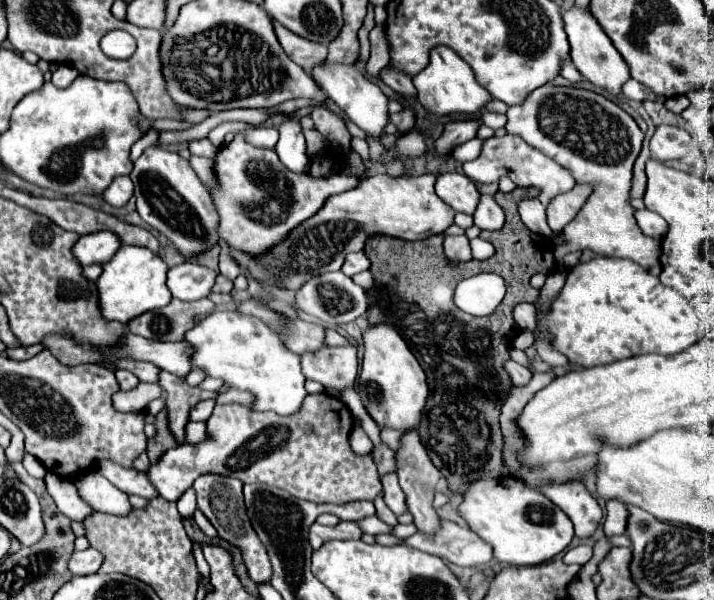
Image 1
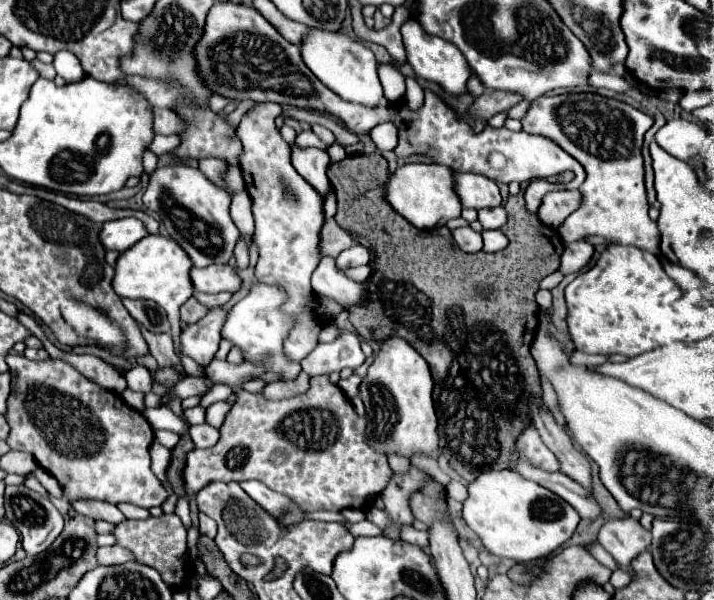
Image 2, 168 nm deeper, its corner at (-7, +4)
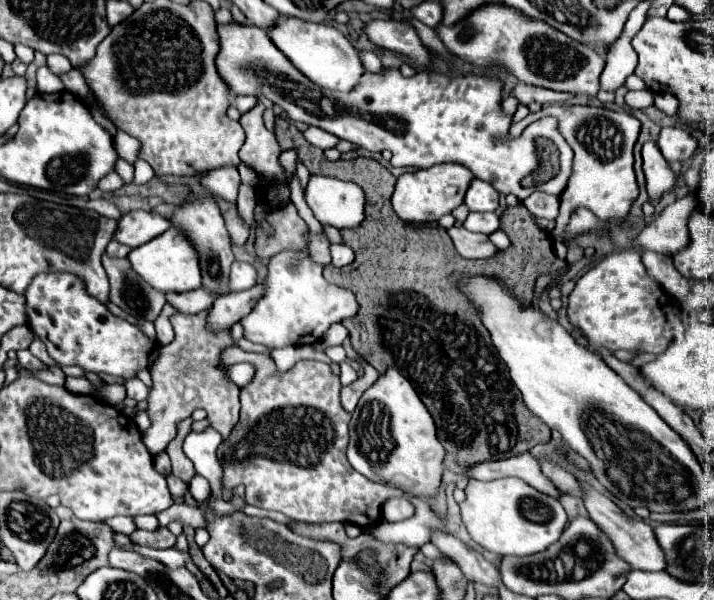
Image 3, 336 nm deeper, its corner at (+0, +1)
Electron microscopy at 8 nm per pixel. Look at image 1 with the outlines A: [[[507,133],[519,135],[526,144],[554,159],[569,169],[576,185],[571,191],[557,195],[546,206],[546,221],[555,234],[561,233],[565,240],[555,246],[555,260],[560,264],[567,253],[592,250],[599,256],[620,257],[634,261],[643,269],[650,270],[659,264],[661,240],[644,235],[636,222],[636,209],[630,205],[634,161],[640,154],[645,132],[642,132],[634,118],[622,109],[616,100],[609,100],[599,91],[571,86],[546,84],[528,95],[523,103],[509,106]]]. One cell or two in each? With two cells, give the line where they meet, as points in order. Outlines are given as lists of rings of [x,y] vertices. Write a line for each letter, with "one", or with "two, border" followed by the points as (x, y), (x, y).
A: two, border (577, 184), (587, 183), (592, 187), (592, 191), (561, 232)

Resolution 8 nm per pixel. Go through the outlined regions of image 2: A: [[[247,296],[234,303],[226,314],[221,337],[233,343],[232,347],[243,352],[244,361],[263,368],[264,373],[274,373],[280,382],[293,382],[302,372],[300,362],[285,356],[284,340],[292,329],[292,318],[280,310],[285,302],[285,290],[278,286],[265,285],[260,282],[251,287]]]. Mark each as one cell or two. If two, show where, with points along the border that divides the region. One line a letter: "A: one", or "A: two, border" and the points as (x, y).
A: one

